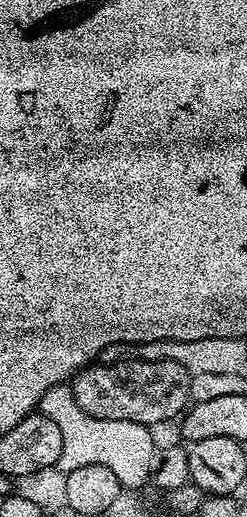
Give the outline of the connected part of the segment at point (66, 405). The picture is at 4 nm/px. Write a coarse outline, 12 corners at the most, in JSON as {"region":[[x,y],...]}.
{"region":[[66,383],[43,413],[64,439],[59,474],[101,463],[123,490],[150,481],[153,432],[118,433],[85,413]]}

